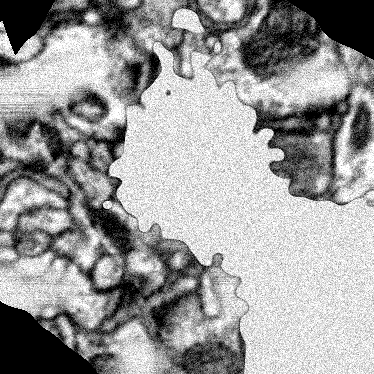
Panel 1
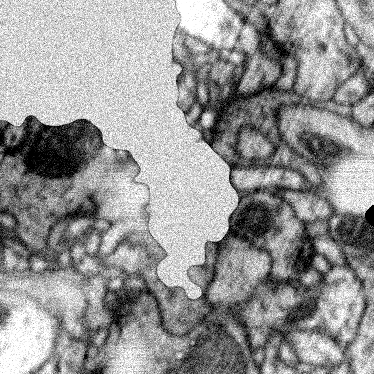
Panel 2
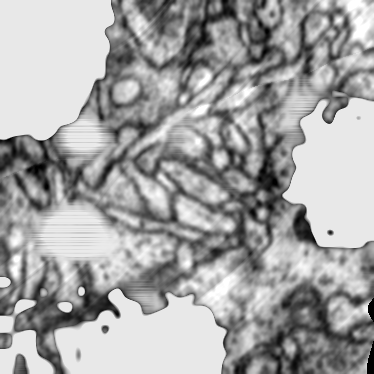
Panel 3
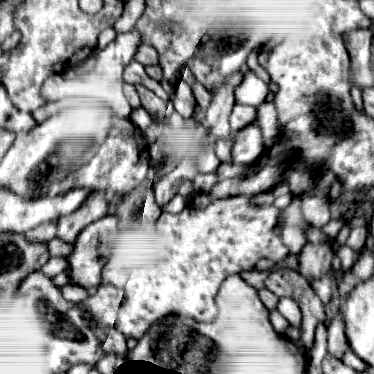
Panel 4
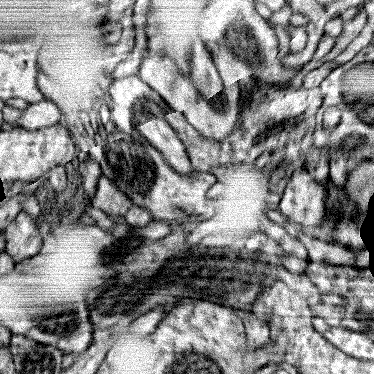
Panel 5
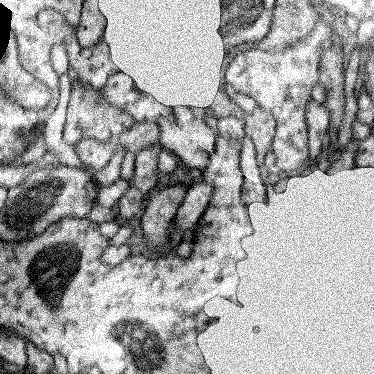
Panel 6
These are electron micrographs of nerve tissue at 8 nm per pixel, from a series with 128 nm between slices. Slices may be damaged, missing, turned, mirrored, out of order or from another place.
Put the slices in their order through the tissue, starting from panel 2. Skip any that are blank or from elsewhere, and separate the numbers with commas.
2, 4, 6, 3, 1, 5

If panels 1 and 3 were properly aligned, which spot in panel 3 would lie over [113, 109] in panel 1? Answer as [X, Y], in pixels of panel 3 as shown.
[295, 222]

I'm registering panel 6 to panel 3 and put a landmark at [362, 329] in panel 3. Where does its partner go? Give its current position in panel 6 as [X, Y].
[3, 352]

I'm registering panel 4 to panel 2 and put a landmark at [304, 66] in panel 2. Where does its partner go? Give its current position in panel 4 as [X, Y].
[58, 82]

